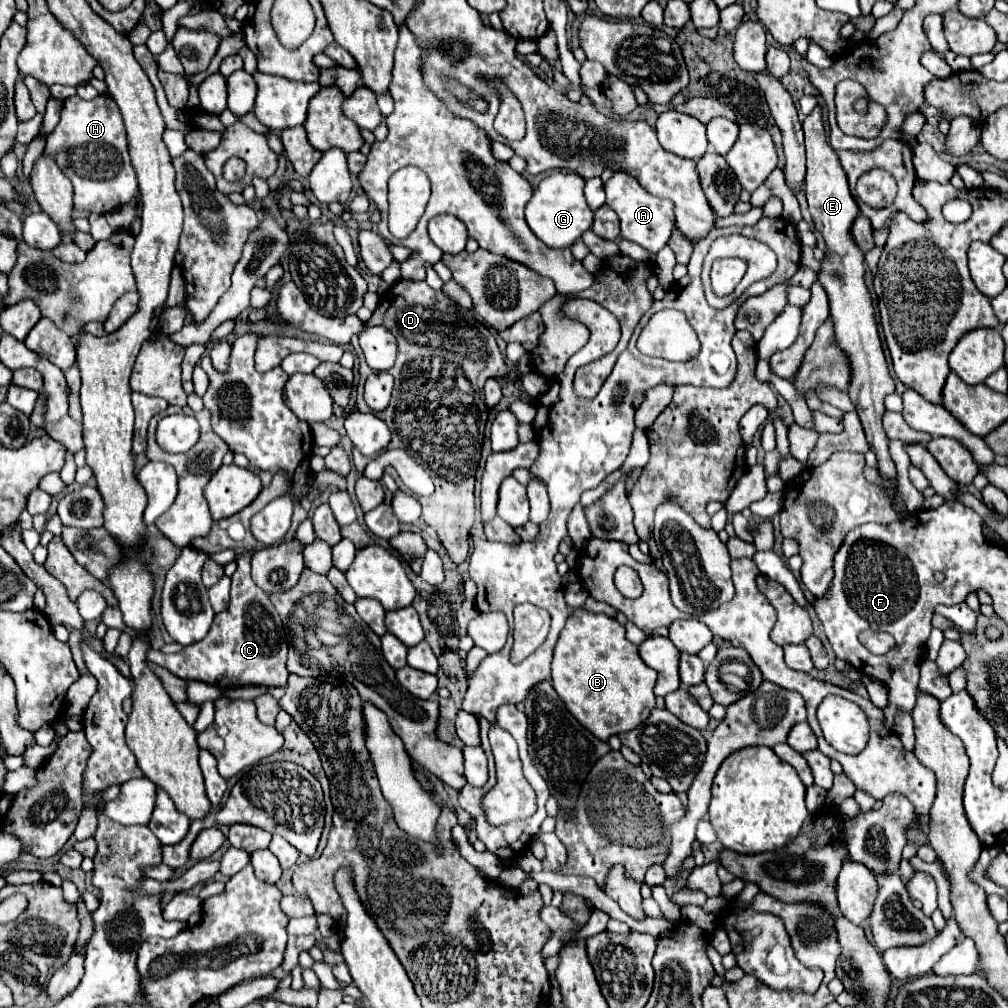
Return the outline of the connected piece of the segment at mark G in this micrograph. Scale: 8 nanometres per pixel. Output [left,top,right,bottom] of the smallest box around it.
[526,172,594,248]

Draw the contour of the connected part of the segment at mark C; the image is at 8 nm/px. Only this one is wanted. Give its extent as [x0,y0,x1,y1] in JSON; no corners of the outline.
[148,554,288,688]

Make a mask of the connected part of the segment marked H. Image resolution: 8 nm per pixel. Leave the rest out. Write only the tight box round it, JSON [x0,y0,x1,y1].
[44,94,138,214]

